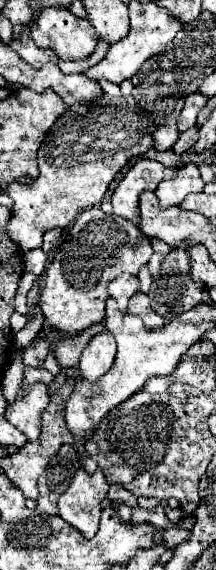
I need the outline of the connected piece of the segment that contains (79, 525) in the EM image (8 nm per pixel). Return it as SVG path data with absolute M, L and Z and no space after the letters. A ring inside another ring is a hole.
M83 468L75 474L71 486L59 498L59 516L85 538L93 538L99 530L99 516L107 498L109 484L101 470L89 476Z

